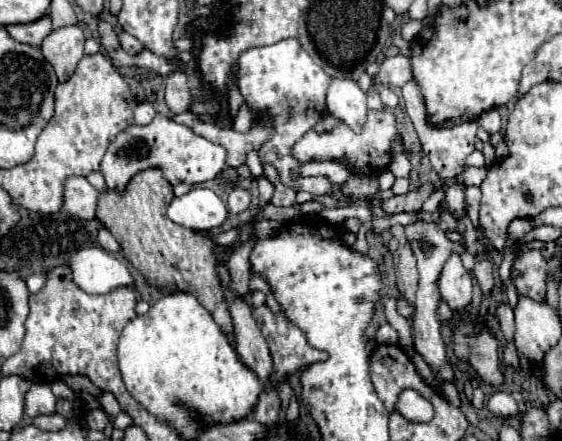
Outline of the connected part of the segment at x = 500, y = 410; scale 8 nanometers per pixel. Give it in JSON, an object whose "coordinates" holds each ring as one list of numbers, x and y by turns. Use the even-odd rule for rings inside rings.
{"coordinates":[[496,392,496,394,488,400,488,410,490,410,494,416,506,418,506,416,512,416,512,414,518,412,518,404,516,404,516,400,514,400,510,394]]}

